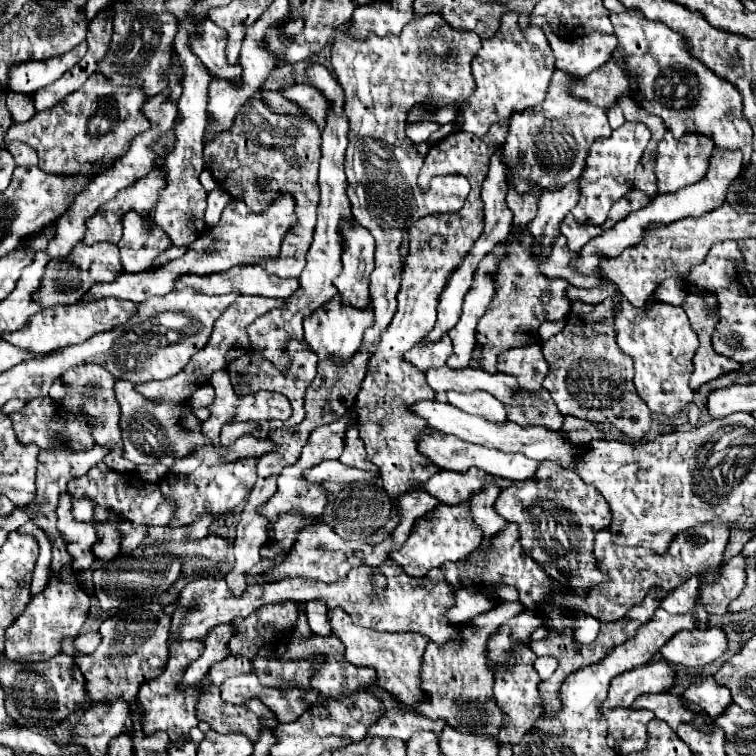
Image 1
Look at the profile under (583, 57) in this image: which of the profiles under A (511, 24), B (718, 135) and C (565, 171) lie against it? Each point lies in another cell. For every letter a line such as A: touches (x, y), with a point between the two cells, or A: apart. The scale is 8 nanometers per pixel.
A: touches (551, 49)
B: touches (617, 43)
C: touches (566, 71)

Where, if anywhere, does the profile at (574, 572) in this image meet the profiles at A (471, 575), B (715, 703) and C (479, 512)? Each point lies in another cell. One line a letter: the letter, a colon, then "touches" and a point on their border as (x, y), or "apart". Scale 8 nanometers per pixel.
A: touches (529, 554)
B: apart
C: touches (497, 510)

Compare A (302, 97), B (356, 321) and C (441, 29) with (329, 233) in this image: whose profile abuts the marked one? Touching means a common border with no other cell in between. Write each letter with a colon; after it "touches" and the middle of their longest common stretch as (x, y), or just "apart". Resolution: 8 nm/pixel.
A: touches (328, 100)
B: touches (313, 313)
C: touches (347, 145)

